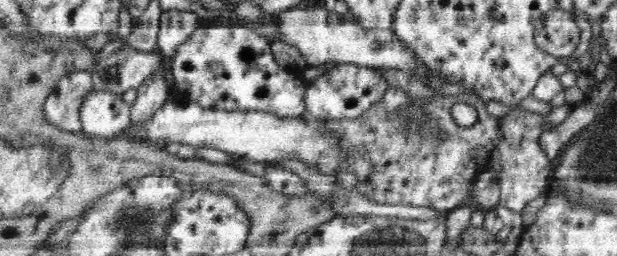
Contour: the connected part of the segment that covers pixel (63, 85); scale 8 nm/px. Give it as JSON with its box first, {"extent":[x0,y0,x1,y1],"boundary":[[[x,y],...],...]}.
{"extent":[45,71,93,133],"boundary":[[[88,71],[67,73],[59,79],[45,101],[46,120],[64,132],[81,133],[79,109],[83,107],[83,99],[87,99],[93,91],[93,77]]]}

